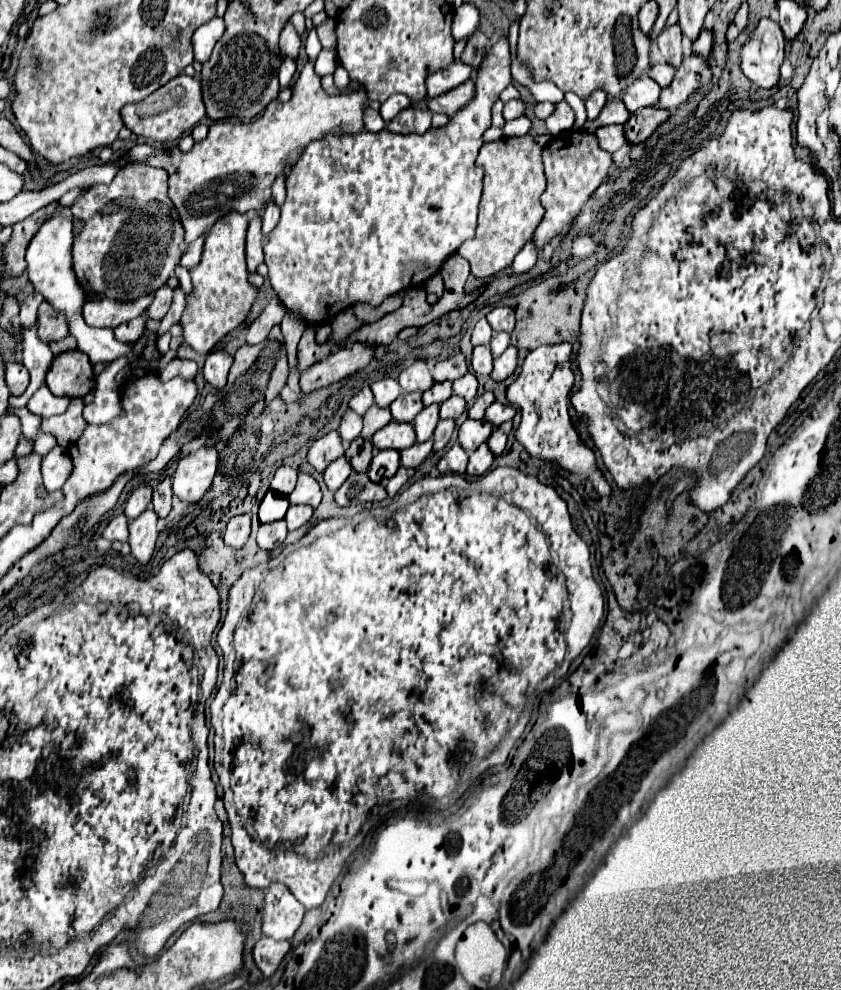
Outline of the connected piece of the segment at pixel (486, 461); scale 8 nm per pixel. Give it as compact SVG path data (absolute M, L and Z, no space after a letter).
M481 444L471 456L469 456L469 464L467 464L467 474L469 476L483 476L491 464L493 464L495 456L489 452L487 444Z

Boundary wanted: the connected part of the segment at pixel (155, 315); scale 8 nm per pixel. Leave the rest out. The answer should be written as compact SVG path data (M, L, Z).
M167 286L159 288L157 294L155 294L155 300L147 308L147 316L153 318L153 320L161 320L165 316L165 312L169 310L169 306L171 306L171 296L173 296L171 288L167 288Z

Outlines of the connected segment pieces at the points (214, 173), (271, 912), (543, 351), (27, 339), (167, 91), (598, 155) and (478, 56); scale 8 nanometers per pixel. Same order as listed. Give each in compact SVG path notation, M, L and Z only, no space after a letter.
M307 62L301 70L295 92L289 102L273 100L261 118L251 124L217 122L209 126L209 134L203 142L197 142L187 154L179 148L171 148L169 154L149 156L143 160L147 166L163 168L169 174L169 198L177 208L185 230L185 244L207 232L221 216L235 210L247 214L249 210L261 210L271 196L271 184L281 172L289 168L301 156L301 150L311 140L321 140L329 134L357 134L363 130L365 90L343 92L329 96L321 88L313 62Z
M273 882L265 890L263 900L263 934L275 940L291 940L303 920L305 908L297 898L279 882Z
M567 342L555 346L541 346L527 354L519 376L513 384L507 386L507 402L521 408L521 424L515 432L515 438L525 446L531 456L557 462L565 470L583 474L591 480L591 484L601 496L607 496L611 490L603 474L595 466L593 452L583 446L577 430L571 426L567 408L567 394L573 386L573 372L569 372L569 354L571 346Z
M37 324L29 328L23 326L19 334L19 342L21 342L21 352L23 352L21 362L31 374L31 384L23 396L10 396L9 406L15 406L15 408L23 408L27 400L33 396L33 392L45 382L45 372L49 370L49 362L53 360L53 352L37 336Z
M179 74L169 84L149 94L145 100L139 100L137 104L127 104L121 108L123 124L133 134L143 138L153 138L155 142L179 140L181 134L191 130L203 118L205 118L205 106L201 104L201 82L187 74Z
M569 130L563 132L545 146L543 150L543 164L547 176L547 188L541 194L541 204L545 206L545 216L535 230L535 244L537 248L545 248L551 238L555 238L565 226L571 224L573 216L583 208L583 204L591 198L591 192L607 178L609 168L613 166L611 154L597 146L597 138L583 130Z
M477 30L475 34L471 34L469 40L467 40L467 46L465 46L463 54L461 54L461 62L469 64L469 66L473 66L477 70L479 64L481 64L481 60L483 60L483 48L485 48L487 42L489 40L487 40L487 36L481 30Z

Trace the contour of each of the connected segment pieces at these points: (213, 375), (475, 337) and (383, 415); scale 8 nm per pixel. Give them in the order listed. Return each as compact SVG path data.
M223 350L219 352L211 352L205 360L205 366L203 366L203 374L205 374L205 380L207 384L211 384L217 392L223 390L225 382L227 382L227 374L229 374L229 368L231 368L231 356L225 354Z
M481 318L475 328L473 328L473 334L471 334L471 344L473 346L489 346L489 340L491 340L491 334L493 330L489 328L489 322L485 318Z
M371 406L365 416L363 416L363 430L361 430L361 438L363 440L371 440L371 436L381 430L383 426L387 426L391 422L391 412L389 408L377 408L377 406Z

